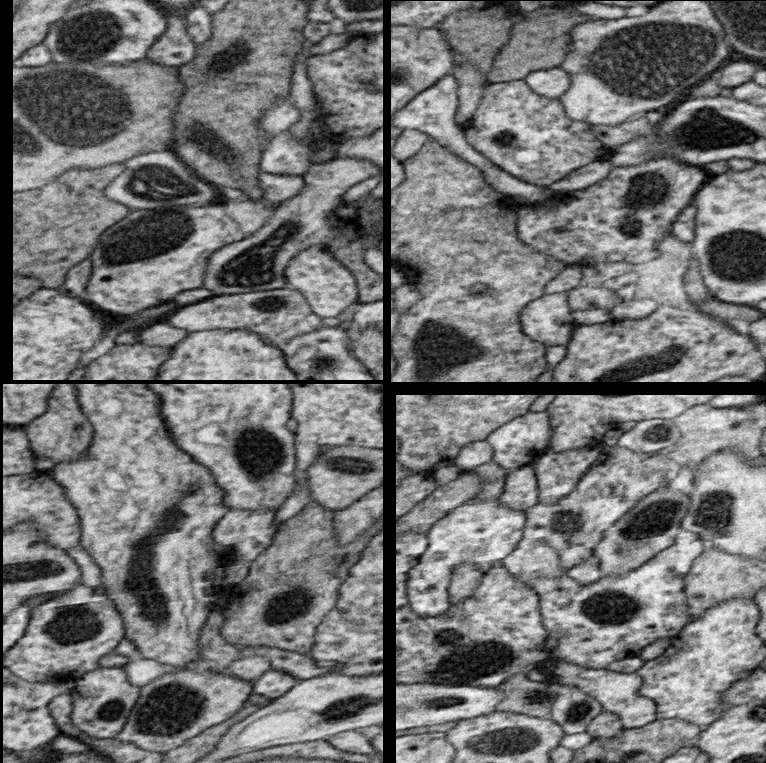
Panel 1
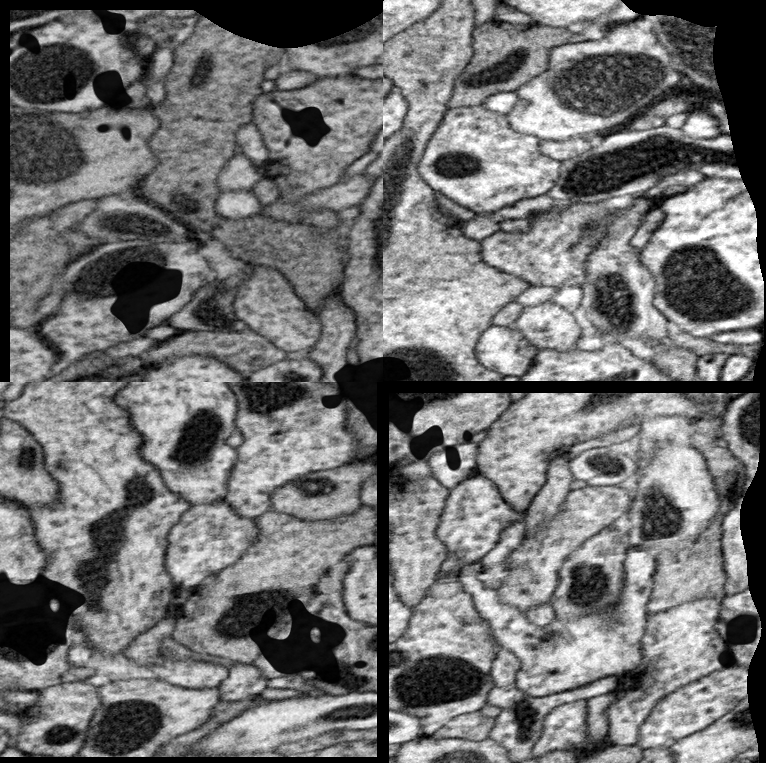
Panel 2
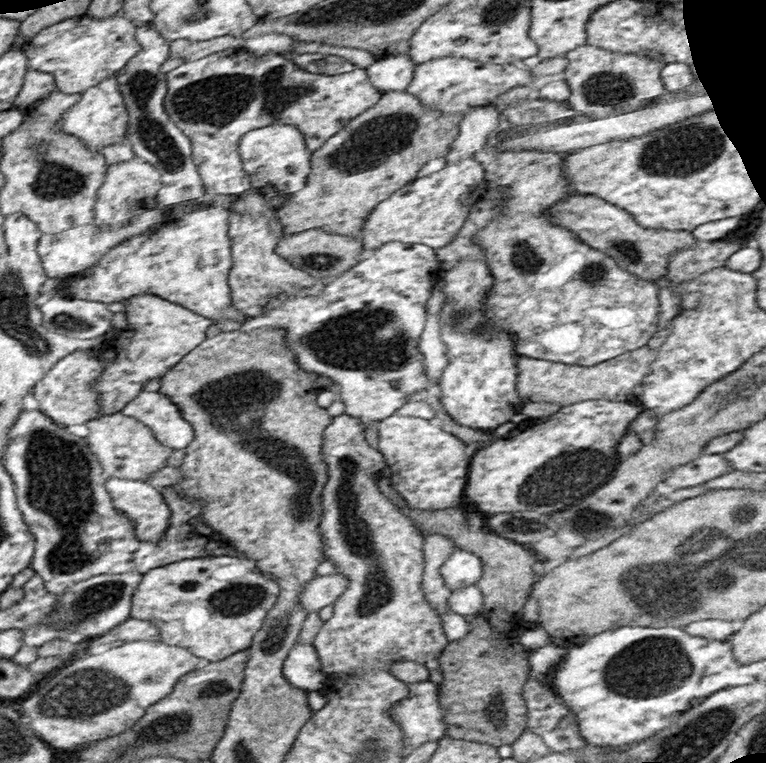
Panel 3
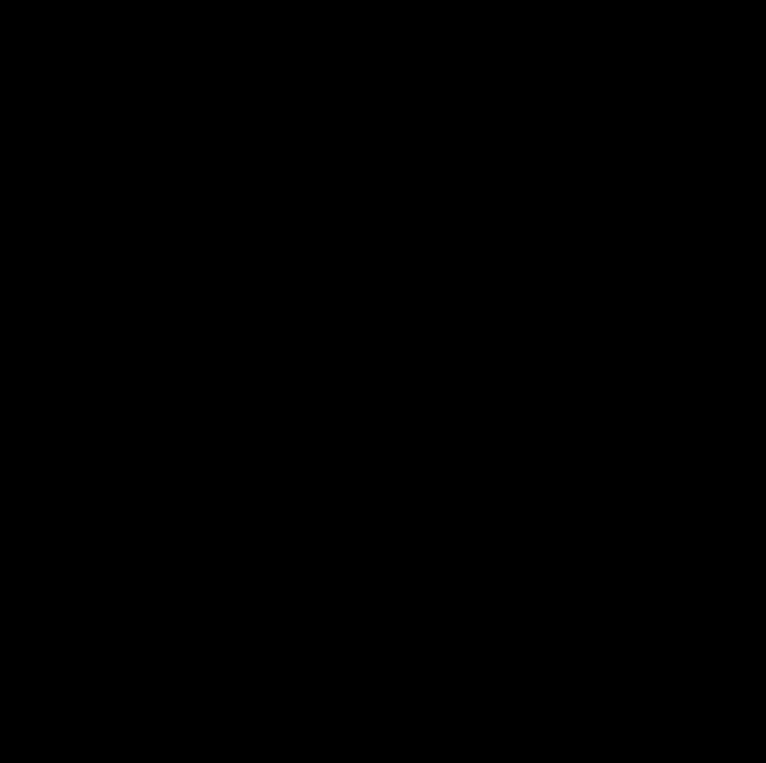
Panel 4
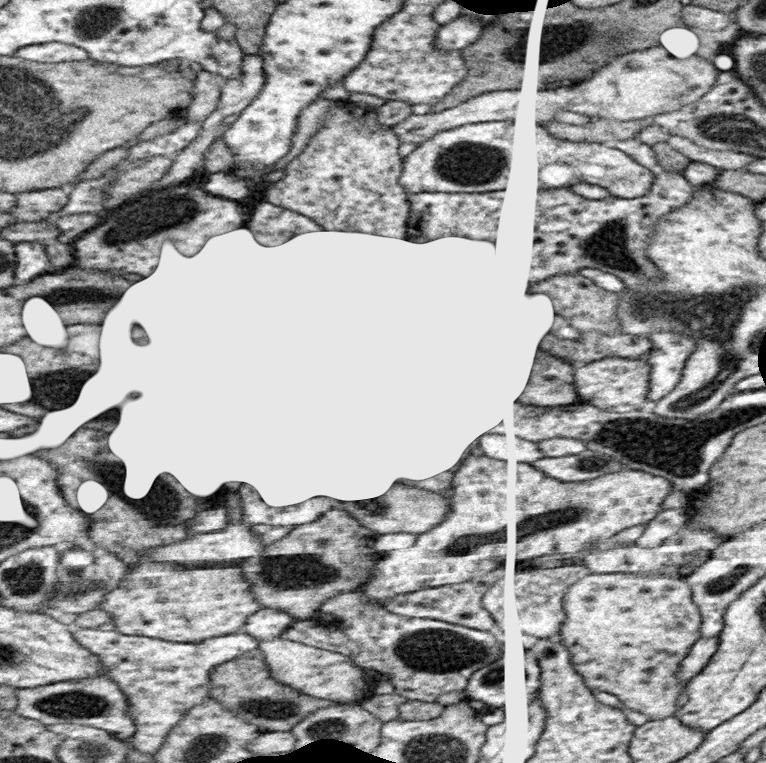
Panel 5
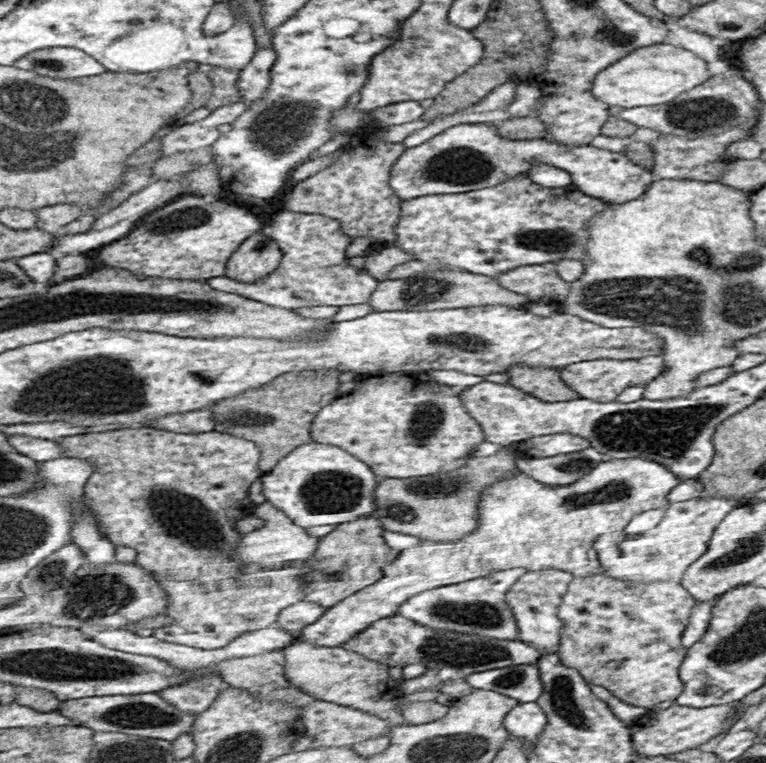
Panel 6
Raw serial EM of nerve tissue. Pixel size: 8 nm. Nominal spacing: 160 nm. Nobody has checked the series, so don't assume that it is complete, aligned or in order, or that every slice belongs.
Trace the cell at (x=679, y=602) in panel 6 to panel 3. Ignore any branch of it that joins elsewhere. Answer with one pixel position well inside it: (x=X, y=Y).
(x=53, y=180)

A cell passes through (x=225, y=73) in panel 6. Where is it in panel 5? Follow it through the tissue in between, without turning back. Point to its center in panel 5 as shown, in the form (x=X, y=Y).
(x=207, y=96)

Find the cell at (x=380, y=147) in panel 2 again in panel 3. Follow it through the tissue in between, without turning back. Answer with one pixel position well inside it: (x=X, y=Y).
(x=302, y=670)

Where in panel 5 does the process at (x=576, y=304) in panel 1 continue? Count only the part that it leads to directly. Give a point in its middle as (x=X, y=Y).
(x=589, y=308)

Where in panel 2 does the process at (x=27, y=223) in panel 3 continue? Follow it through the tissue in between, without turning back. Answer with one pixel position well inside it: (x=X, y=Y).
(x=567, y=655)

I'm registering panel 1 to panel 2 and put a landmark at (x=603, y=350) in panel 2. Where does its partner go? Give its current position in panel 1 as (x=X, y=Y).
(x=657, y=325)

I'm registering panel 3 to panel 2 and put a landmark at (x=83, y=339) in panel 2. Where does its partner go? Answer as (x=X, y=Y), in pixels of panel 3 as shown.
(x=603, y=403)

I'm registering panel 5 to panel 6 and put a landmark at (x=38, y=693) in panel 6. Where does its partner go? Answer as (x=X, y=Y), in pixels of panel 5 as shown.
(x=0, y=682)

